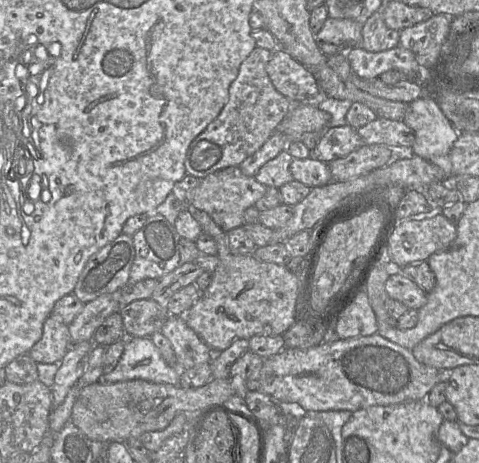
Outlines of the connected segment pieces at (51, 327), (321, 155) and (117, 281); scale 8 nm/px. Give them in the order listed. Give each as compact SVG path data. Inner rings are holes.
M49 316L44 322L41 338L27 354L36 363L55 363L62 361L70 346L68 325Z
M347 123L325 130L317 146L312 150L312 157L329 163L347 156L364 145L357 130Z
M121 233L89 258L72 293L87 303L120 290L130 281L134 257L133 237Z

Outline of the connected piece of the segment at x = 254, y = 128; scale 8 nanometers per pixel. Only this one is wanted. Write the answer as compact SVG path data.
M256 46L241 63L237 77L229 86L228 102L219 115L189 145L184 161L187 174L202 179L217 170L239 166L261 148L289 112L291 101L276 90L265 69L272 52Z

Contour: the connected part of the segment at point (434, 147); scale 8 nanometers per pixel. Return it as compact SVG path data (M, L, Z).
M433 91L408 104L403 122L415 133L412 153L429 161L448 155L459 137L435 101Z

